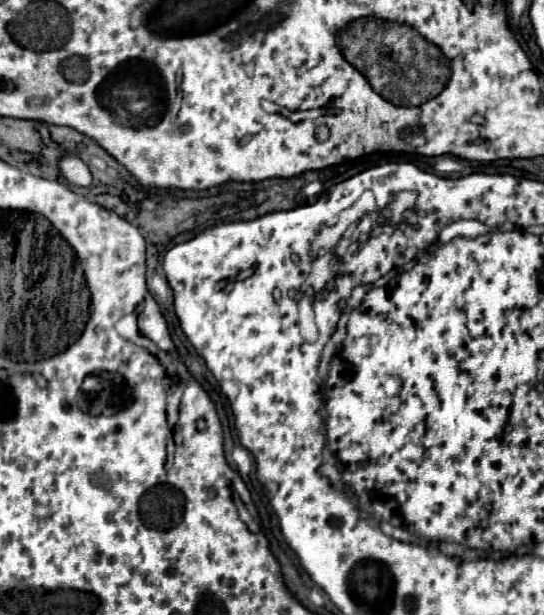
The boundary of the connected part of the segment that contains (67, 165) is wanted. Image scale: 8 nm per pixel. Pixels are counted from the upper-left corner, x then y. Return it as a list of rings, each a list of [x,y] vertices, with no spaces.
[[[70,154],[60,156],[58,168],[64,174],[64,178],[74,186],[90,186],[92,184],[92,174],[78,156],[70,156]]]

